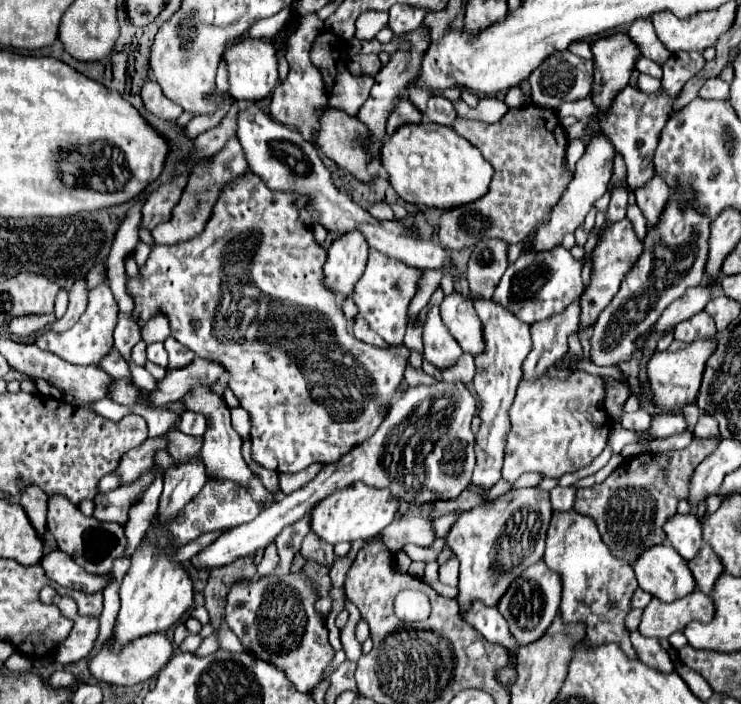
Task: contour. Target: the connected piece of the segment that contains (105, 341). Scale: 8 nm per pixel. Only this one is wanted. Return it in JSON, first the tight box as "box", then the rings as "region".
{"box":[35,283,117,365],"region":[[[101,283],[95,289],[89,291],[89,305],[87,311],[81,315],[81,319],[77,321],[77,325],[73,325],[69,331],[63,333],[55,333],[55,331],[43,331],[37,335],[35,345],[41,347],[43,351],[51,351],[55,355],[59,355],[61,359],[75,363],[75,365],[99,365],[99,361],[103,357],[107,357],[113,349],[113,329],[117,325],[117,303],[111,295],[109,283]]]}

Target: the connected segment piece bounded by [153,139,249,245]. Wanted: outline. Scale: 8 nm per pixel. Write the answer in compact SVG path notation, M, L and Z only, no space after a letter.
M231 139L217 155L211 157L211 163L201 163L201 165L197 165L193 169L193 173L189 177L189 183L187 183L187 187L183 191L183 197L177 203L177 207L173 209L171 219L167 223L161 223L159 227L153 229L155 241L159 245L173 245L173 243L197 237L205 229L205 223L209 221L211 207L217 201L217 195L219 195L221 187L225 183L231 183L233 179L239 179L241 175L247 175L247 173L249 173L249 167L247 167L243 149L241 149L237 139Z

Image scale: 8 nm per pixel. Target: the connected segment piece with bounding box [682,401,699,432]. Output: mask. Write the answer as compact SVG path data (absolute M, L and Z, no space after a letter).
M696 401L695 403L693 403L693 405L687 405L686 407L684 407L684 409L682 410L685 419L687 421L688 424L688 430L693 432L695 425L697 424L698 418L699 418L699 408L696 405Z

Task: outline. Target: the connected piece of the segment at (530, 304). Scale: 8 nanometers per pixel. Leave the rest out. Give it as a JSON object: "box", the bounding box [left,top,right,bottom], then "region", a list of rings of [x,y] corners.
{"box":[493,247,581,325],"region":[[[555,247],[547,253],[525,253],[509,265],[493,293],[493,301],[501,303],[507,311],[513,311],[523,323],[533,325],[565,311],[577,295],[581,295],[581,261],[573,259],[567,249]]]}

